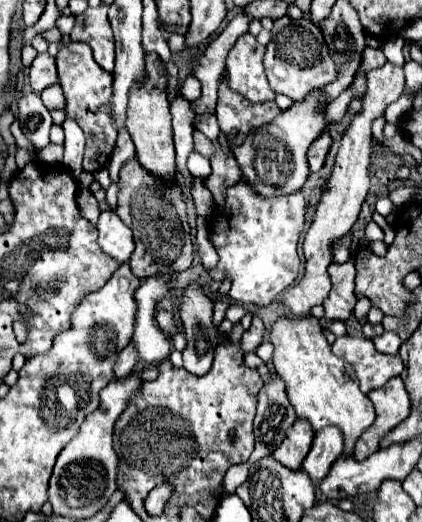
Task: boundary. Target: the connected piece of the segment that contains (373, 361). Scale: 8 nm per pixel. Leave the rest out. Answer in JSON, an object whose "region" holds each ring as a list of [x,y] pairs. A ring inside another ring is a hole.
{"region":[[[337,337],[331,349],[337,357],[353,365],[363,393],[383,387],[391,377],[397,377],[403,371],[403,361],[397,355],[379,353],[373,341],[365,337]]]}

